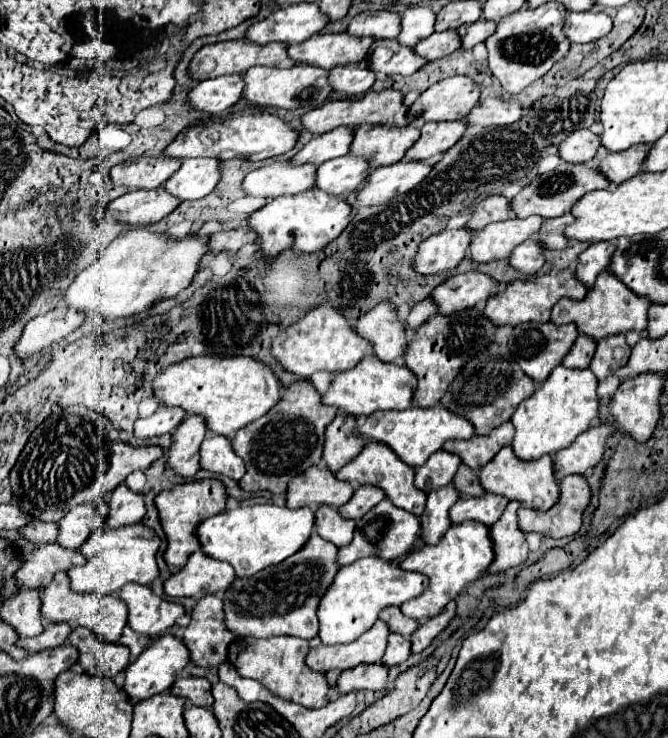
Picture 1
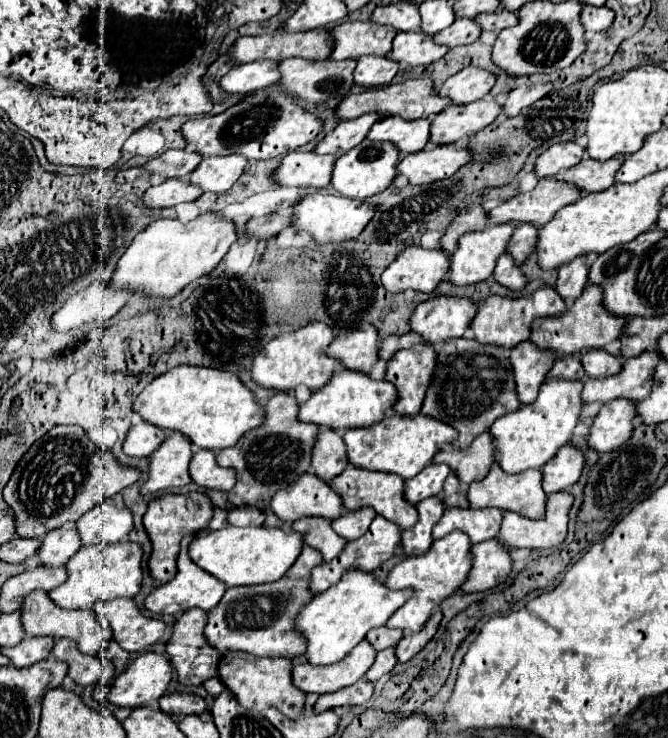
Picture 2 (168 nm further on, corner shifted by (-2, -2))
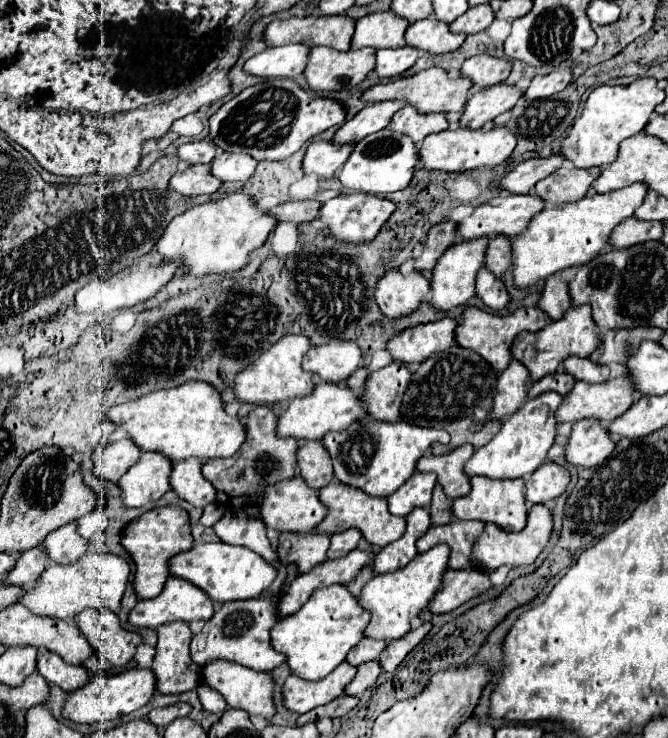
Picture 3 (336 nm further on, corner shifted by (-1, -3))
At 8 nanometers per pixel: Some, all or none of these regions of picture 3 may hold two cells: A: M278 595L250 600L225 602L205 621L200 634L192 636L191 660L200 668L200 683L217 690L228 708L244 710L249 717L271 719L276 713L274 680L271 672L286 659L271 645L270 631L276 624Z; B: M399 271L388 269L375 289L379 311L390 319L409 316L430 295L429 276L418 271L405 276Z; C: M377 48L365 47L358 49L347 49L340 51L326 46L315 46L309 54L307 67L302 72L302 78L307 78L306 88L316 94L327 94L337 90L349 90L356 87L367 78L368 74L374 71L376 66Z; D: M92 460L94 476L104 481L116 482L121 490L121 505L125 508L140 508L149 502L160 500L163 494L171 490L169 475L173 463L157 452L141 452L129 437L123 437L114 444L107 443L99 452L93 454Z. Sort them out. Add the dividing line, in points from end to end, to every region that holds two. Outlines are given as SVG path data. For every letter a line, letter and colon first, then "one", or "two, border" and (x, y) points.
A: two, border (201, 667), (214, 659), (227, 659), (257, 671), (270, 673)
B: one
C: one
D: two, border (142, 452), (129, 467), (117, 482)

